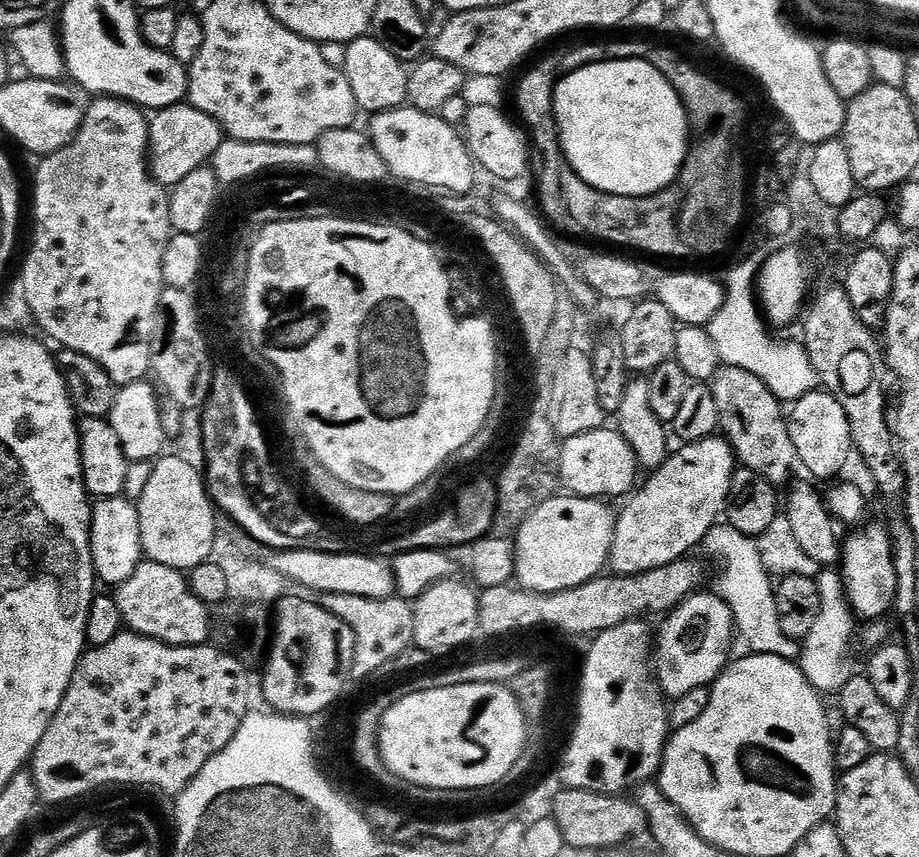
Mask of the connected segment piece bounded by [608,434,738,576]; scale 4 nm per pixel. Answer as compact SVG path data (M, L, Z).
M719 435L707 436L693 444L684 444L673 451L668 459L651 473L648 481L641 483L623 501L624 509L616 516L616 529L608 555L608 568L617 576L637 576L650 570L658 570L675 560L683 560L692 547L699 545L709 529L717 523L716 515L723 513L728 499L732 473L738 461L731 445Z

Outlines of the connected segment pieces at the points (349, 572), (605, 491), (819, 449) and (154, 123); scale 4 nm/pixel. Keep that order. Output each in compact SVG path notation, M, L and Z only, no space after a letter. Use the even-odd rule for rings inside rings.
M284 550L274 560L277 572L300 584L312 594L354 594L358 598L374 598L377 602L396 592L396 580L383 559L372 556L355 556L352 552L311 552L310 550ZM384 563L384 564L383 564Z
M601 426L586 434L578 434L563 441L558 448L558 480L574 496L627 497L637 487L636 472L638 465L635 454L612 426Z
M815 390L793 400L786 412L786 423L795 459L809 472L807 475L813 481L828 480L843 470L848 452L850 456L852 435L842 406L838 406L829 392Z
M187 102L159 109L153 116L156 117L148 120L150 171L153 178L168 190L182 182L186 174L194 174L194 170L205 167L226 139L223 128L216 120Z

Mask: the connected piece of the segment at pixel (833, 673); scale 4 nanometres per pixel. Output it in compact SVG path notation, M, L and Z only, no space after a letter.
M839 573L820 576L818 574L815 581L819 596L819 608L809 633L803 638L803 641L808 644L808 652L800 649L798 667L804 673L808 684L817 692L821 694L832 692L834 694L852 675L852 669L848 666L847 650L854 618L844 593L843 577Z

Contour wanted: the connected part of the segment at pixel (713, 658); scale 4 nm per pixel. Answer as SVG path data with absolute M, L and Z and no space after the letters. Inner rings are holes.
M701 590L686 597L683 602L667 613L664 625L660 628L660 637L654 640L654 675L661 692L665 697L675 698L682 694L690 694L690 690L708 688L716 677L724 671L729 663L728 647L734 642L734 627L731 610L719 594L711 596L707 590Z

